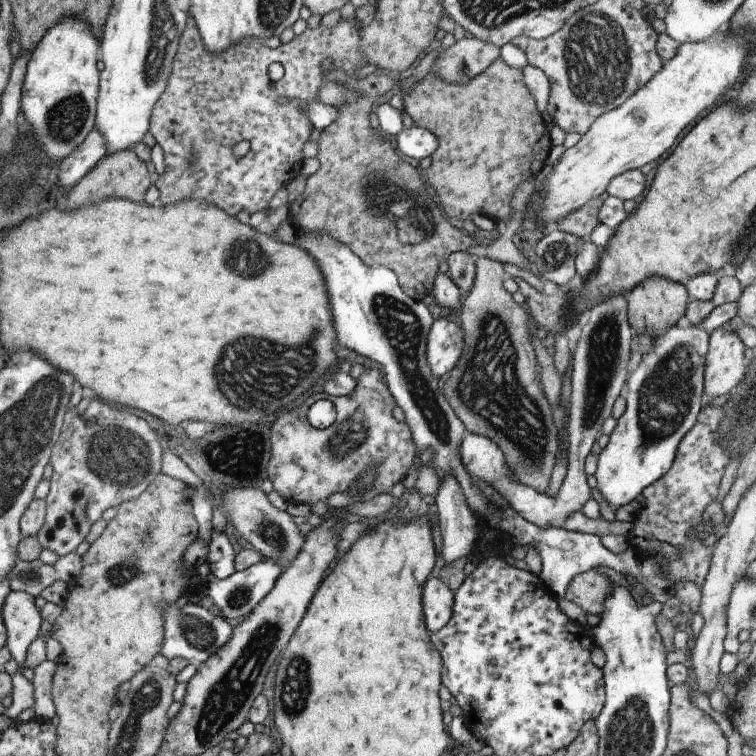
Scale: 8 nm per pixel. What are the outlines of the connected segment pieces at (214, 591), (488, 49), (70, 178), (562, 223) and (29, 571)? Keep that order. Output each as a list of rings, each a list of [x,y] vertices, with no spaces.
[[[262,556],[258,562],[246,567],[246,570],[235,571],[224,580],[216,578],[212,573],[208,574],[205,577],[204,588],[206,588],[207,595],[211,596],[213,602],[217,604],[217,607],[222,609],[225,616],[224,620],[236,624],[259,605],[259,602],[272,590],[282,572],[283,566],[280,561]]]
[[[469,35],[456,41],[446,51],[439,51],[443,54],[432,71],[441,79],[458,84],[479,75],[500,57],[499,46]]]
[[[94,126],[84,142],[81,142],[80,146],[62,162],[58,175],[58,188],[62,185],[73,189],[77,182],[106,154],[104,135]]]
[[[599,198],[592,199],[588,204],[566,215],[556,223],[556,228],[581,239],[589,238],[592,230],[600,223],[597,214],[602,203],[603,201]]]
[[[18,558],[7,581],[12,591],[24,591],[36,598],[56,580],[54,565],[43,563],[39,558],[30,562]]]

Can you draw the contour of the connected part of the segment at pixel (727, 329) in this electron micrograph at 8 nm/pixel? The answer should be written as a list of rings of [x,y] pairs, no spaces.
[[[734,322],[720,325],[709,334],[703,382],[706,398],[730,393],[745,377],[744,350],[745,344],[734,329]]]

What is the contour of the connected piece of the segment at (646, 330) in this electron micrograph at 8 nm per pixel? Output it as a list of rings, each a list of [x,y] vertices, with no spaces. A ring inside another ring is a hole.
[[[650,277],[626,294],[628,322],[634,334],[662,334],[685,315],[690,298],[685,285],[669,281],[662,277]]]

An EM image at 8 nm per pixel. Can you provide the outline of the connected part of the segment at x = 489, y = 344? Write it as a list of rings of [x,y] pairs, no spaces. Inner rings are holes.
[[[480,258],[475,266],[475,281],[471,290],[465,294],[460,306],[462,310],[462,316],[458,315],[458,322],[465,332],[465,347],[463,355],[458,359],[458,362],[454,365],[448,376],[448,380],[444,382],[441,387],[442,394],[446,397],[446,400],[450,403],[450,406],[454,409],[456,416],[464,423],[466,432],[474,433],[483,437],[488,437],[492,442],[495,442],[504,453],[505,461],[508,467],[512,468],[514,476],[520,480],[524,485],[532,487],[536,492],[540,494],[547,494],[548,486],[550,486],[550,476],[552,476],[552,470],[554,470],[554,464],[556,464],[556,454],[559,448],[559,438],[557,434],[557,428],[553,419],[553,410],[546,394],[540,385],[540,367],[538,361],[536,361],[536,355],[534,353],[534,347],[530,341],[528,335],[529,324],[528,315],[524,313],[524,310],[519,304],[514,302],[512,294],[506,292],[502,286],[502,282],[506,279],[506,274],[503,269],[503,264],[500,261],[493,261],[488,258]]]

